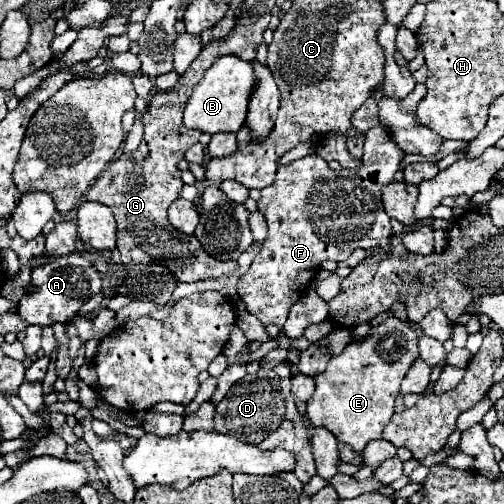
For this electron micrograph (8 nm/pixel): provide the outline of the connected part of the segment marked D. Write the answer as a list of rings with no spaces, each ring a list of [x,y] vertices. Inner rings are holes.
[[[274,376],[272,380],[252,380],[252,382],[238,382],[230,388],[228,396],[216,406],[214,416],[214,430],[230,436],[238,436],[240,440],[246,440],[250,444],[256,444],[258,440],[272,434],[278,424],[282,422],[282,416],[286,412],[286,402],[280,394],[280,378]]]

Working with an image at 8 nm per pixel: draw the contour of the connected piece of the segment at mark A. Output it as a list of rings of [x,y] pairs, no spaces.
[[[78,252],[62,258],[48,260],[44,266],[38,266],[32,270],[32,284],[36,286],[34,292],[22,296],[18,304],[18,314],[28,324],[40,324],[40,326],[52,326],[56,322],[68,324],[84,302],[88,302],[96,292],[100,292],[102,278],[96,272],[96,268]]]

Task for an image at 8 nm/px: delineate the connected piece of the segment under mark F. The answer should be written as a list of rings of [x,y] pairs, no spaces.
[[[382,126],[368,130],[360,168],[336,172],[326,160],[312,154],[280,166],[276,180],[262,188],[258,212],[266,218],[268,236],[236,288],[248,312],[264,326],[284,326],[290,306],[298,302],[302,288],[312,282],[312,272],[324,260],[344,262],[356,248],[392,254],[392,228],[382,208],[382,188],[394,182],[404,154],[384,130]]]

